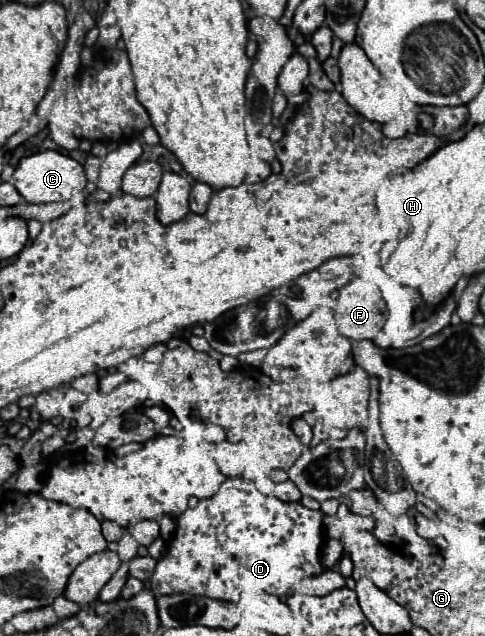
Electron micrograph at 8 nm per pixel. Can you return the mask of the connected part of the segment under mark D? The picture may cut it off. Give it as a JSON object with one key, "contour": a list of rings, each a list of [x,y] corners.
{"contour":[[[242,477],[226,479],[218,493],[210,499],[202,499],[198,507],[186,509],[176,523],[176,533],[168,545],[168,551],[158,559],[156,571],[149,579],[150,589],[156,597],[170,593],[190,593],[198,597],[214,597],[218,601],[238,601],[242,591],[262,591],[270,595],[286,595],[298,587],[298,581],[316,577],[324,571],[320,559],[322,511],[312,511],[302,503],[282,503],[276,497],[262,495],[256,485]]]}

